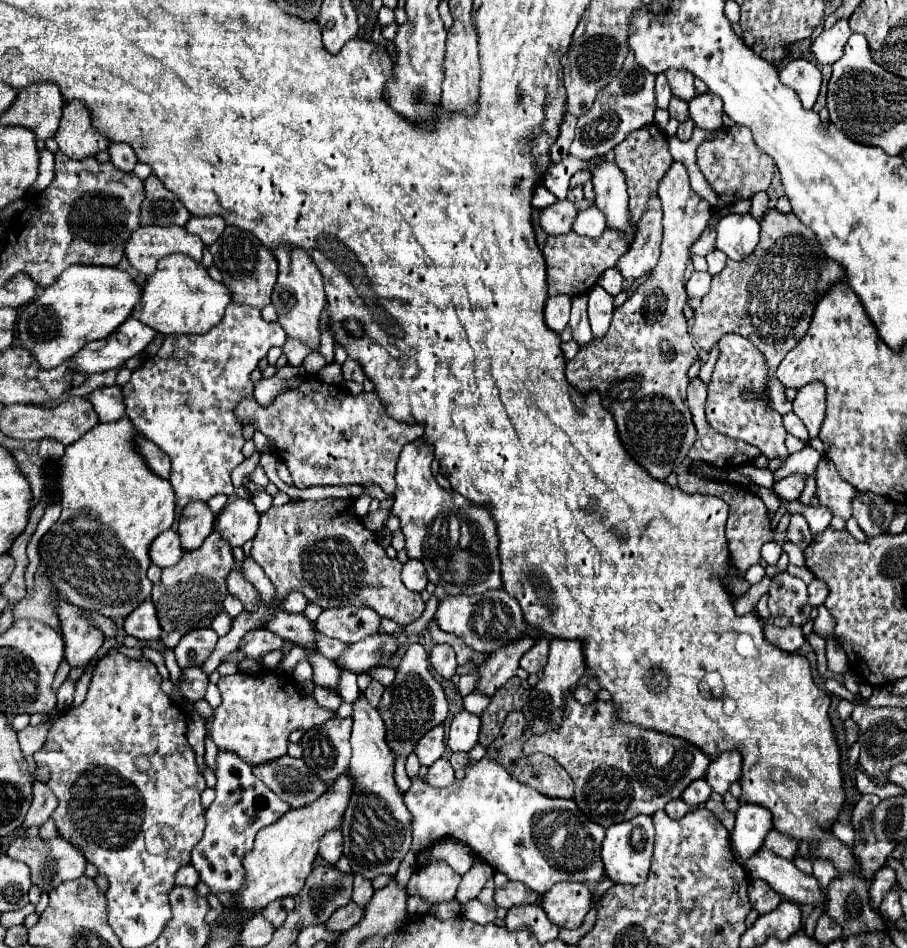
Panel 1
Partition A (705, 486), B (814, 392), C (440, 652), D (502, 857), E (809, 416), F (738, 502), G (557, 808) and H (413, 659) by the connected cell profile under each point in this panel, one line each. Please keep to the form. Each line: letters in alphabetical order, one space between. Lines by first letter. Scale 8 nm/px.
A F
B E
C
D G
H

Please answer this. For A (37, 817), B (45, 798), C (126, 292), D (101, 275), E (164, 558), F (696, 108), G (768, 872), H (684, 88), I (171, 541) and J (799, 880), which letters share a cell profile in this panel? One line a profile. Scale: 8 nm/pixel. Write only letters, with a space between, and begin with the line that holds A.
A B
C D
E I
F
G J
H

